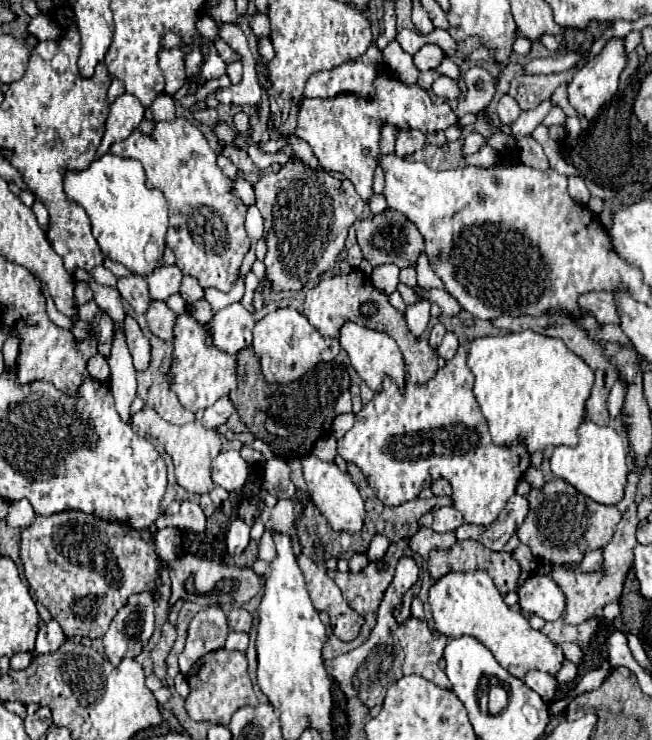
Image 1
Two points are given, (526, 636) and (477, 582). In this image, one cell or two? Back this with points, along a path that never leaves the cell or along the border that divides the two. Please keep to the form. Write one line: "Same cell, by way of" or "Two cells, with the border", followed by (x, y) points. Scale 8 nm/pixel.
Same cell, by way of (487, 617)

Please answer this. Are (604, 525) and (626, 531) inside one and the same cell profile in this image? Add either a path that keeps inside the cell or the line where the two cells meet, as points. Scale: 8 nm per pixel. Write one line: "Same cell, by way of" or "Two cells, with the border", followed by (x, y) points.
Two cells, with the border (602, 550), (612, 540), (615, 528), (621, 521), (621, 511), (616, 506)

